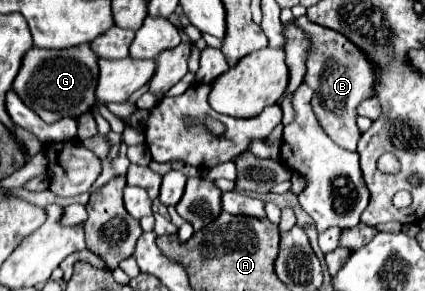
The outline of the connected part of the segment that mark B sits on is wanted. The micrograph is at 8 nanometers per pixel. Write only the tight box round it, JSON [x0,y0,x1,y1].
[295,17,375,151]

